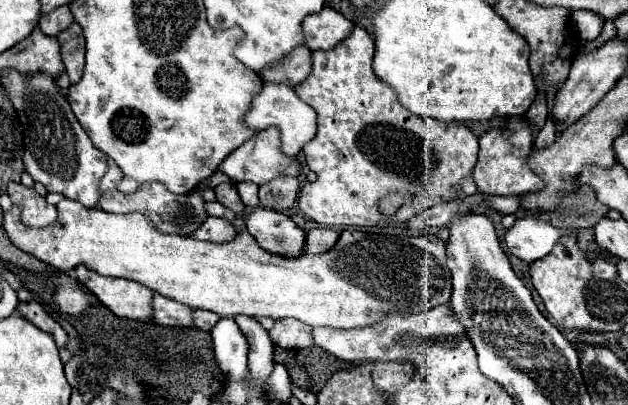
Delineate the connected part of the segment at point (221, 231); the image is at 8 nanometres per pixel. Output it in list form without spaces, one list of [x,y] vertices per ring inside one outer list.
[[[208,217],[204,225],[200,225],[192,233],[192,237],[200,241],[210,241],[210,243],[218,243],[218,239],[230,239],[230,223],[218,217]]]

